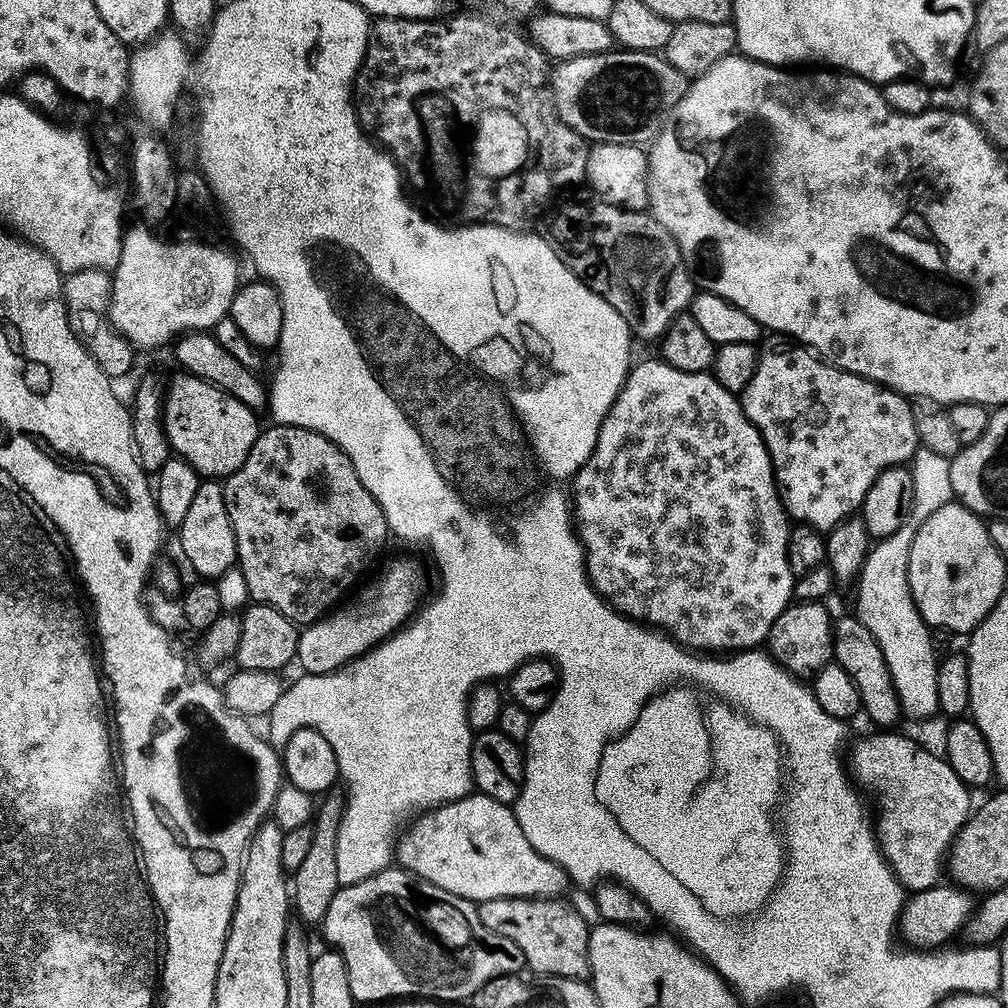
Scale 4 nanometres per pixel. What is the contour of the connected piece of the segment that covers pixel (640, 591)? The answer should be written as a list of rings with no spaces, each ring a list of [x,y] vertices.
[[[655,359],[656,360],[644,360],[637,368],[635,365],[635,367],[629,371],[627,380],[625,380],[624,385],[620,387],[620,393],[617,394],[616,400],[609,406],[608,413],[603,422],[600,423],[600,433],[596,438],[594,450],[586,463],[580,467],[578,473],[578,480],[581,480],[581,482],[584,483],[580,488],[580,492],[585,496],[584,516],[588,519],[584,524],[584,532],[582,528],[582,531],[579,533],[580,543],[584,545],[584,567],[588,573],[588,580],[593,588],[595,588],[617,612],[637,622],[643,622],[653,629],[663,630],[665,633],[670,634],[671,639],[675,640],[677,644],[681,644],[689,650],[695,650],[697,653],[701,654],[733,654],[755,649],[757,646],[763,645],[765,641],[767,641],[768,632],[774,626],[778,614],[782,614],[782,610],[786,610],[788,605],[793,603],[794,600],[794,577],[788,562],[790,517],[788,513],[784,511],[784,504],[780,500],[780,492],[776,488],[776,478],[772,475],[772,459],[766,450],[766,446],[762,442],[760,431],[746,418],[746,414],[742,410],[737,393],[723,388],[711,371],[687,372],[686,370],[678,370],[674,366],[665,364],[663,359]]]

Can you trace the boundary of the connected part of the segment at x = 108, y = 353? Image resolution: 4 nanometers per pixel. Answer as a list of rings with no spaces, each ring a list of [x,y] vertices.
[[[87,268],[81,272],[70,272],[63,277],[64,305],[70,330],[80,343],[98,362],[103,372],[124,376],[132,368],[134,349],[127,340],[121,338],[116,329],[108,323],[108,299],[112,293],[112,276],[102,268]]]

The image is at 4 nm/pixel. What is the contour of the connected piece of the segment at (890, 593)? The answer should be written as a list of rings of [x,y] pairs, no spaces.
[[[917,447],[910,461],[914,482],[910,514],[897,532],[877,539],[869,547],[868,557],[860,571],[860,579],[854,584],[854,588],[857,588],[854,615],[866,626],[866,630],[870,630],[870,634],[874,634],[882,650],[882,658],[886,658],[901,713],[908,718],[935,717],[938,712],[938,655],[936,656],[932,649],[933,633],[930,625],[920,617],[920,611],[912,597],[908,563],[914,534],[918,534],[922,522],[926,522],[926,518],[930,518],[934,510],[946,506],[953,499],[948,462],[949,457],[935,447]]]

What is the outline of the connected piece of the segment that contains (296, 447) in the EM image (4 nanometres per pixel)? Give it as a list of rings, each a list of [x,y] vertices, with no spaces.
[[[276,424],[271,427],[265,427],[261,431],[250,454],[246,454],[246,462],[242,462],[242,466],[238,466],[238,470],[231,472],[223,481],[226,514],[230,514],[230,526],[234,530],[236,539],[236,564],[242,578],[246,578],[249,597],[255,603],[274,606],[274,610],[278,610],[278,614],[286,614],[286,618],[290,618],[290,622],[294,622],[298,626],[307,626],[313,624],[315,620],[319,620],[321,616],[329,610],[335,609],[341,603],[340,595],[375,562],[376,555],[384,548],[384,543],[390,540],[390,533],[386,518],[382,514],[382,506],[373,498],[370,490],[366,490],[366,486],[362,486],[352,465],[352,459],[334,441],[326,439],[320,432],[295,428],[289,424]]]

